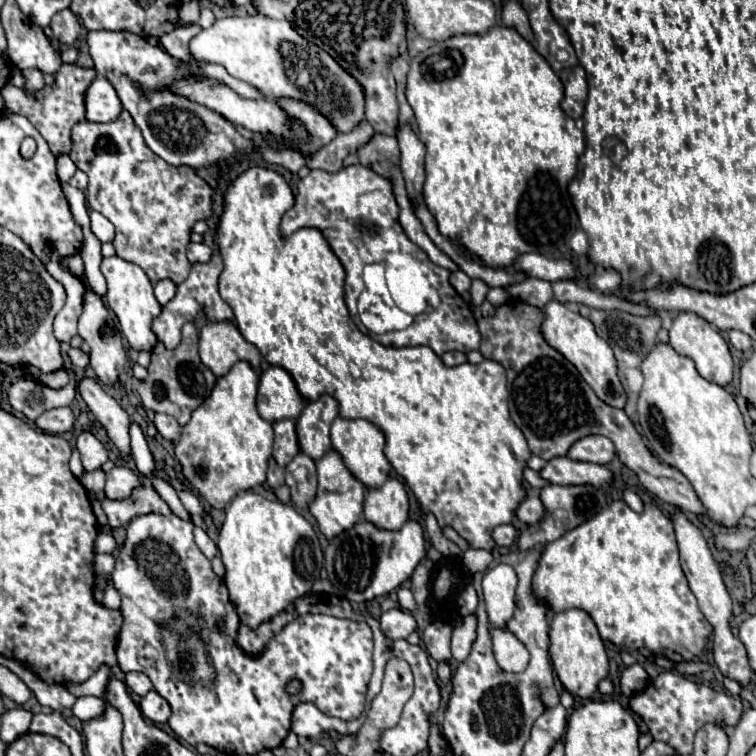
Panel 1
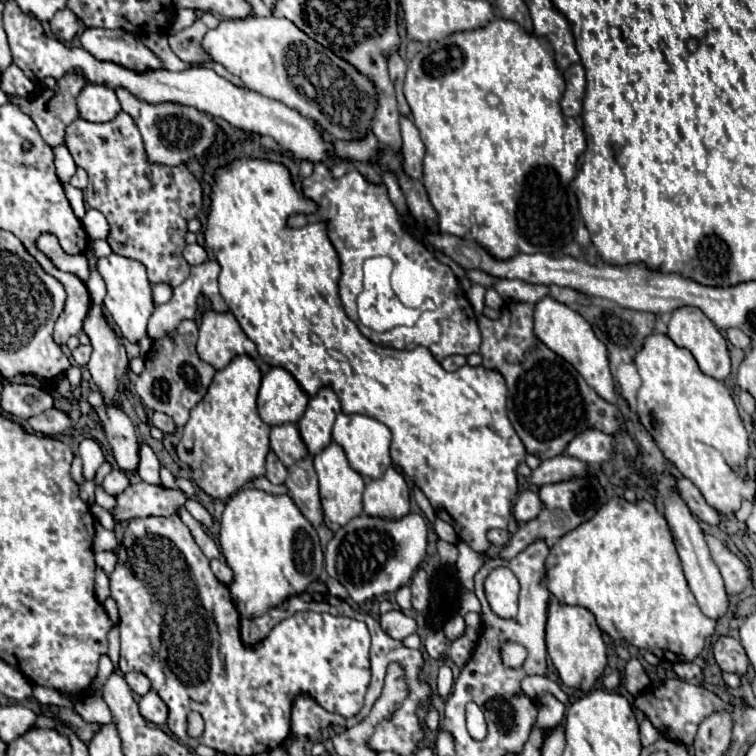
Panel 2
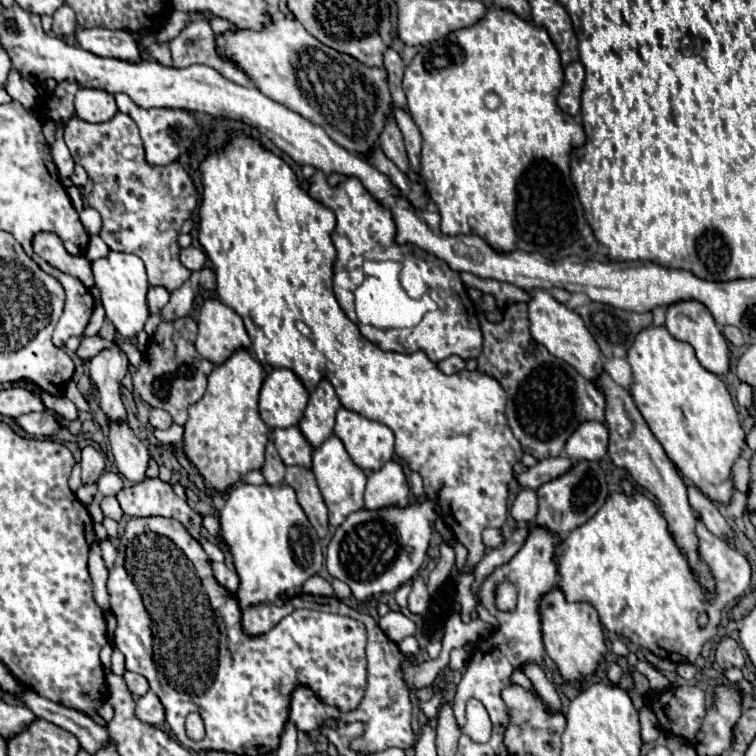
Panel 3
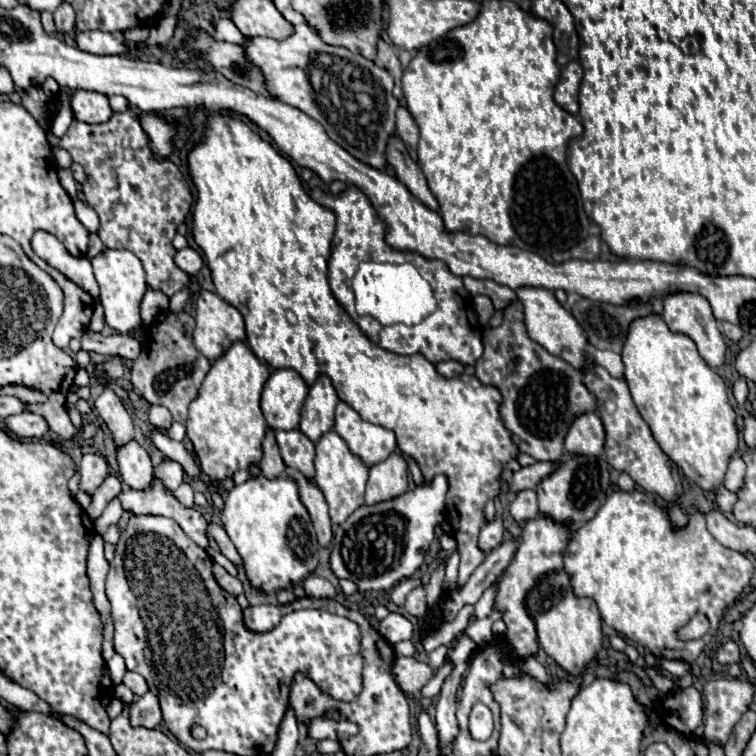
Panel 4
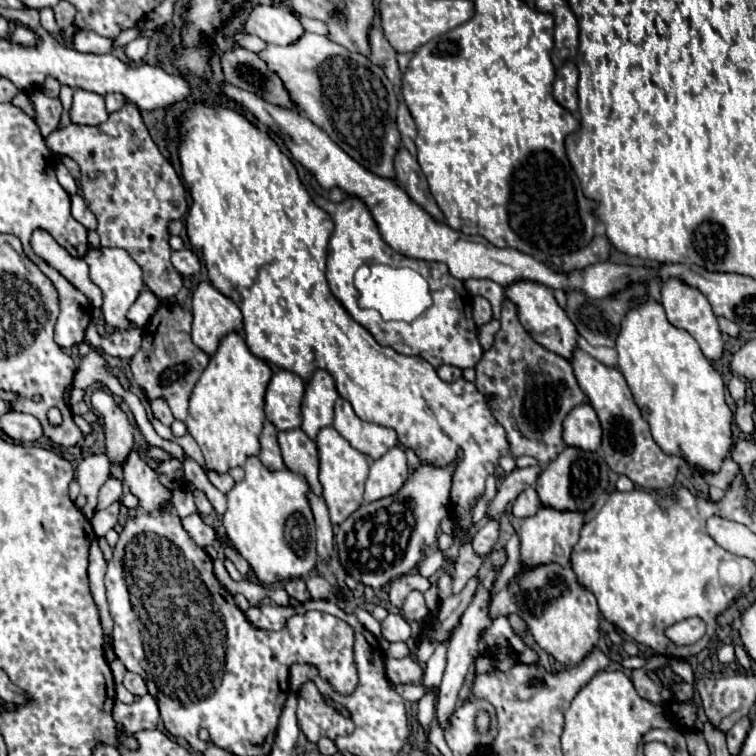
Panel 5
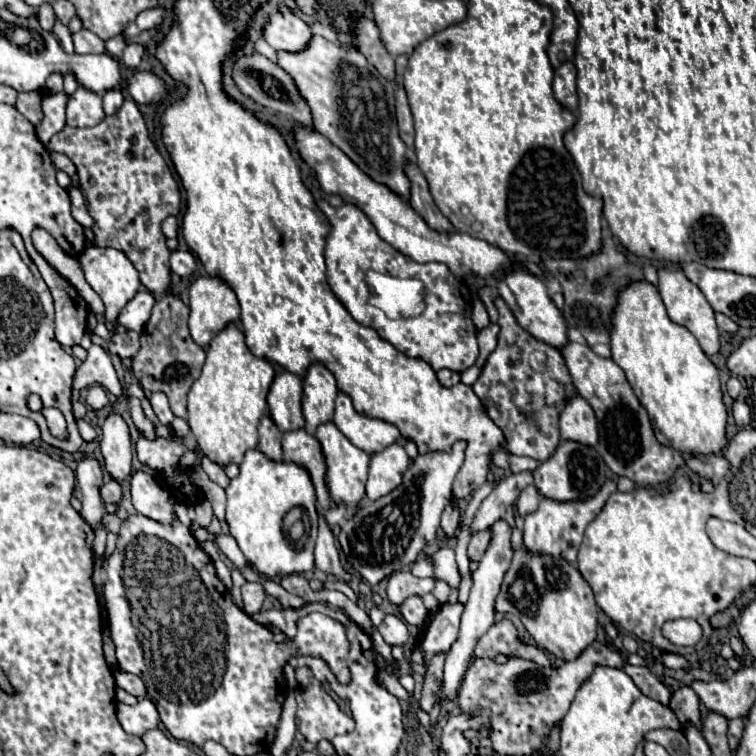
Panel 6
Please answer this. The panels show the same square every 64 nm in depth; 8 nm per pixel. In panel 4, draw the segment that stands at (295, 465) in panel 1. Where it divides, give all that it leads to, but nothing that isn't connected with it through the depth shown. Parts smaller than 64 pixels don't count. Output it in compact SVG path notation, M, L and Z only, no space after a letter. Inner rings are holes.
M286 468L286 474L294 478L300 486L300 498L310 512L314 530L318 534L318 544L320 546L330 546L332 542L332 530L330 530L330 516L328 516L328 504L324 500L324 494L316 484L312 484L308 478L304 478L300 472Z

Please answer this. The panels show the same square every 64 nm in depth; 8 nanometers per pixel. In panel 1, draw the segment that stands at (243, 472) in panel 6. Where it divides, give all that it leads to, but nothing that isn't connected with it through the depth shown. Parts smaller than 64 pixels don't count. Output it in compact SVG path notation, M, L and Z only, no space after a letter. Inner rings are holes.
M244 490L226 506L218 536L218 550L226 568L224 582L242 624L258 626L284 610L292 600L306 596L320 576L324 556L312 524L292 506Z

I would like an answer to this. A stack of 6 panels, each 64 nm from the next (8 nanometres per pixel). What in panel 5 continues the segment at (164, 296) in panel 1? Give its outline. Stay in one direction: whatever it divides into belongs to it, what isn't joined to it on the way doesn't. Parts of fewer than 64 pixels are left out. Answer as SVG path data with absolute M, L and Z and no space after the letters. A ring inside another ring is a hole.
M144 288L144 290L140 292L140 296L136 298L136 302L134 302L134 304L130 306L130 310L128 310L128 320L130 320L130 324L136 326L136 328L144 328L144 326L148 324L150 316L154 314L154 310L156 310L158 304L160 304L158 296L154 296L148 288Z

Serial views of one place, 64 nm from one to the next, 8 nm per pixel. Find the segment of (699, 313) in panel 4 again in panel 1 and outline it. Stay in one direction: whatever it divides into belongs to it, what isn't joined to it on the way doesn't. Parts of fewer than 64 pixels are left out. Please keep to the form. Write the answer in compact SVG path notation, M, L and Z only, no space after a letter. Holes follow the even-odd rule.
M680 312L674 318L672 328L670 328L670 344L676 352L680 352L684 356L690 356L696 362L696 370L700 372L702 378L706 378L710 382L716 382L720 386L730 384L732 372L734 372L734 362L732 362L732 356L730 356L730 348L728 348L726 340L722 338L722 334L712 324L708 324L704 318L700 318L694 312Z

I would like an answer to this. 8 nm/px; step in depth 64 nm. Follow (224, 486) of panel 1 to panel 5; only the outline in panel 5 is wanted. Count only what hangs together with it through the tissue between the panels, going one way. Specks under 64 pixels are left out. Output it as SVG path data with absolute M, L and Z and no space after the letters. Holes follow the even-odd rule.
M230 332L220 340L218 350L210 356L210 362L208 362L206 370L202 372L200 380L196 382L196 386L192 390L190 414L188 414L188 420L186 420L188 432L198 442L204 458L206 458L208 468L216 470L218 474L226 474L230 468L242 466L248 456L256 456L260 452L258 436L260 436L262 424L266 420L264 394L266 394L270 378L272 378L272 370L270 370L268 362L252 356L244 338L238 332Z

